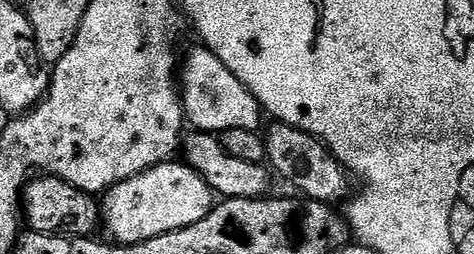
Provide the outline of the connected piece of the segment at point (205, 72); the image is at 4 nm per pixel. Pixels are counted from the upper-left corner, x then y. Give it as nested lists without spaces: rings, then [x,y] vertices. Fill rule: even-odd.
[[[196,46],[189,53],[184,53],[183,63],[179,68],[179,91],[181,94],[181,106],[185,109],[185,119],[190,129],[199,132],[211,132],[220,134],[227,130],[251,130],[257,132],[262,127],[261,116],[263,109],[261,103],[253,97],[215,58],[215,54],[210,48]]]

